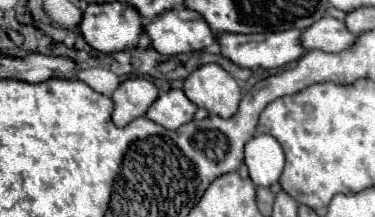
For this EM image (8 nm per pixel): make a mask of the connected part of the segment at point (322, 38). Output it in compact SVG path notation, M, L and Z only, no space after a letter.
M333 17L319 19L301 35L301 43L305 49L321 49L327 53L345 51L353 47L355 39L357 35L347 31L347 25L343 21L337 21Z

